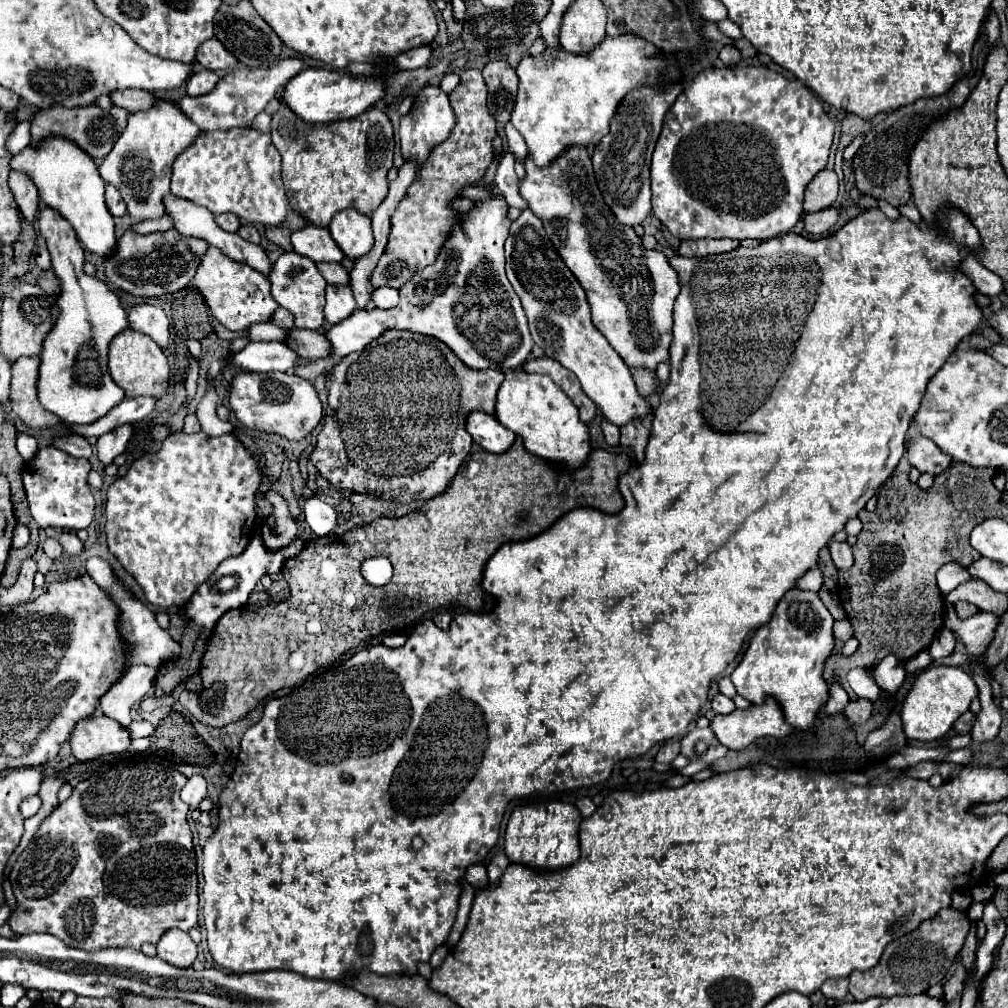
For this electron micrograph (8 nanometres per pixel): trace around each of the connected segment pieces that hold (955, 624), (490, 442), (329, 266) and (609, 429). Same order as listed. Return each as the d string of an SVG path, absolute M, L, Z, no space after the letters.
M945 611L945 625L963 639L967 653L971 653L973 657L979 657L983 653L983 647L987 645L987 641L991 641L991 633L995 631L997 623L999 617L987 611L977 611L965 621L959 621L955 611Z
M471 411L467 417L467 433L489 453L503 453L515 441L513 431L507 431L493 415L483 411Z
M319 263L317 267L327 283L331 283L331 285L347 285L349 283L349 273L341 263Z
M603 421L603 435L605 435L605 441L615 447L619 445L619 429L615 425L611 425L609 421Z

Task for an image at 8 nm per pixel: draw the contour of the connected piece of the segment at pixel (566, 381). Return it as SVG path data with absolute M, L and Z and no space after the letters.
M539 357L539 359L527 359L523 369L527 373L543 373L543 375L549 375L571 399L575 399L575 393L573 393L573 385L575 385L575 375L565 369L559 361L555 359L549 359L549 357Z

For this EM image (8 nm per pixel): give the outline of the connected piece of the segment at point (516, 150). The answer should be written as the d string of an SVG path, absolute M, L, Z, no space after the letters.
M505 125L505 135L507 135L507 143L509 143L509 151L515 155L515 159L523 161L527 157L527 143L523 139L523 135L511 125Z

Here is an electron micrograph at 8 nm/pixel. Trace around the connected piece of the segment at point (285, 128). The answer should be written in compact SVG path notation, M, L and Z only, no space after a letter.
M277 109L271 123L271 139L283 157L283 183L289 205L311 225L327 227L337 211L355 209L371 215L387 197L387 171L393 167L393 127L379 109L369 109L361 117L319 127L295 119L291 111Z

